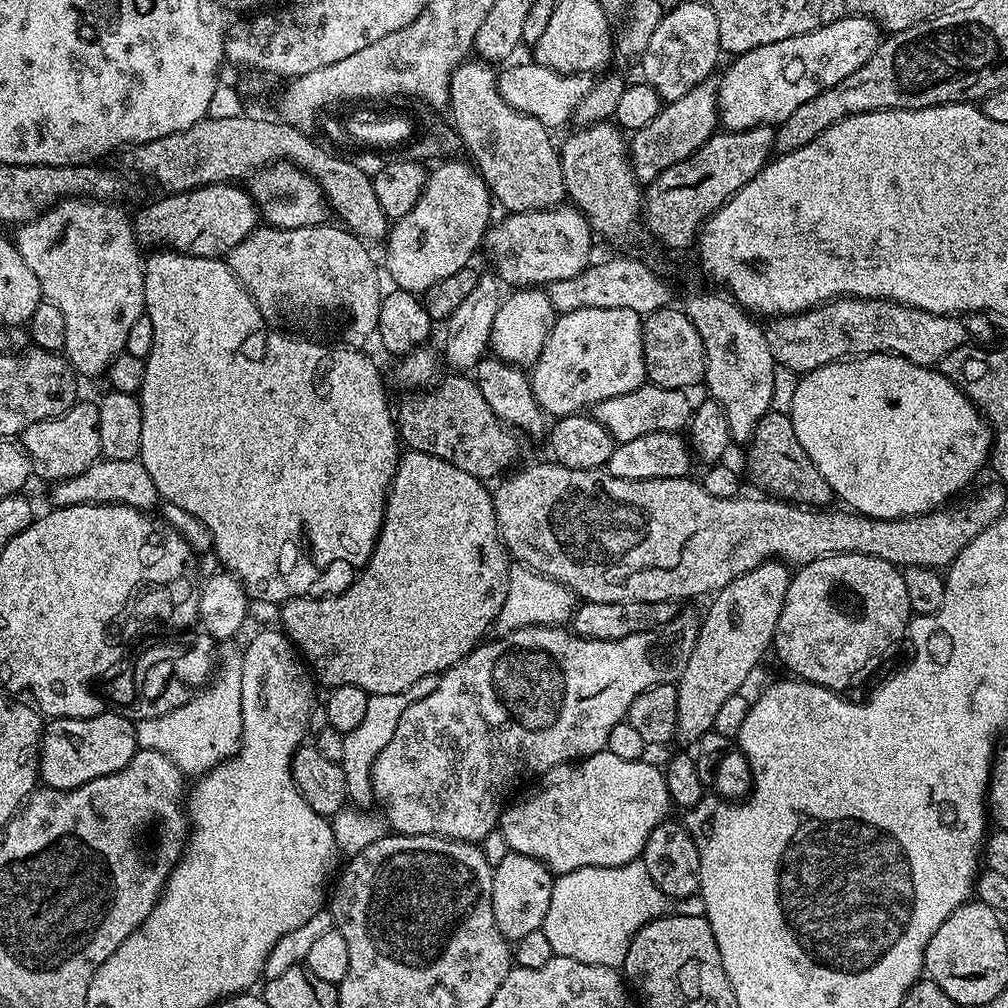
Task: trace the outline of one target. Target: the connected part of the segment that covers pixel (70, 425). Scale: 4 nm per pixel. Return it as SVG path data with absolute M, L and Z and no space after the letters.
M73 403L70 410L66 410L61 416L46 418L34 422L22 434L22 443L26 454L32 459L32 470L37 477L55 482L69 480L82 470L89 468L93 462L101 459L100 443L98 442L98 414L99 407L95 403Z

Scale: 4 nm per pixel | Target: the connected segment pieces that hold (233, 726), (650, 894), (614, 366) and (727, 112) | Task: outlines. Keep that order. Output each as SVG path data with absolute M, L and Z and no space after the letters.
M224 642L218 648L218 667L215 669L214 675L203 688L200 689L196 695L189 698L182 706L178 706L174 710L170 710L170 714L162 714L155 716L149 720L135 721L136 725L136 747L137 749L145 748L146 750L154 750L158 754L162 754L166 758L170 758L170 762L174 762L174 766L178 766L185 777L199 778L212 768L216 768L224 760L235 756L240 750L240 739L242 738L242 662L244 661L244 654L241 645L236 642Z
M634 859L617 868L590 866L559 873L553 879L550 906L546 910L542 930L555 955L619 969L634 934L638 934L638 930L651 920L669 915L672 907L676 907L674 912L678 916L704 916L704 899L699 894L673 904L662 890L658 890L643 859Z
M574 310L557 315L556 325L530 368L532 393L549 417L575 416L606 398L630 394L646 382L644 322L634 310Z
M843 16L840 20L830 22L813 32L798 34L790 38L782 38L782 42L763 44L749 52L741 52L736 60L724 72L724 77L718 80L716 89L716 106L718 120L729 132L741 132L747 128L757 128L759 124L778 126L802 106L802 102L810 102L814 94L822 90L830 90L842 78L854 74L858 66L862 66L874 54L882 39L882 29L869 16Z

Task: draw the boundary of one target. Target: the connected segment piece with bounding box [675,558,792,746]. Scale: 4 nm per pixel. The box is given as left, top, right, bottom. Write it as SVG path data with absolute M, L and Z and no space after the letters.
M773 558L734 578L734 582L711 597L712 605L696 630L690 662L686 662L686 670L682 670L680 679L675 681L678 694L675 739L684 743L681 745L690 746L702 738L702 734L713 731L718 709L726 703L726 698L743 689L740 687L744 679L755 670L764 651L773 647L778 618L791 581L789 565Z

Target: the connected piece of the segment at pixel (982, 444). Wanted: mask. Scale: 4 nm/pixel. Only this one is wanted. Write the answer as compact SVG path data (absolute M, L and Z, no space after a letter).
M872 352L869 356L835 360L834 363L816 368L813 372L803 373L796 381L790 415L794 434L798 434L802 450L806 450L810 462L818 466L822 478L830 482L833 493L839 499L841 496L851 511L879 520L900 520L904 516L921 516L924 512L934 512L937 508L947 505L953 498L961 495L959 492L979 474L980 467L983 464L985 467L989 463L992 451L992 429L987 419L955 380L947 380L944 373L935 367L915 364L905 356L893 356L890 352Z

